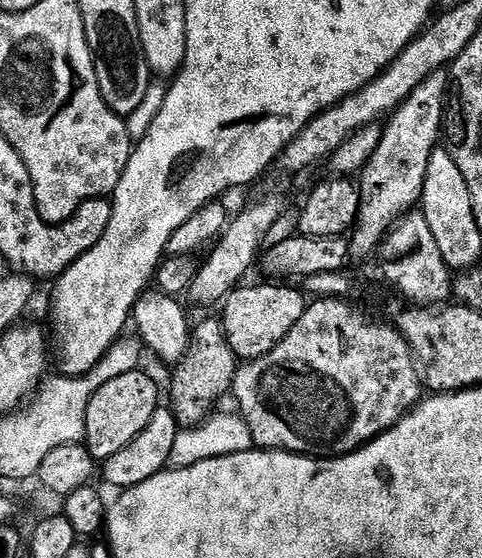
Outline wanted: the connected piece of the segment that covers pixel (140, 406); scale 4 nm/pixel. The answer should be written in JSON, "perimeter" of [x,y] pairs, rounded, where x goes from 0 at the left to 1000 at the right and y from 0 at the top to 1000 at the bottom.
{"perimeter":[[[282,659],[263,665],[263,672],[247,672],[247,679],[230,679],[185,717],[176,738],[172,796],[195,828],[214,830],[230,823],[230,815],[247,815],[247,808],[255,808],[255,801],[280,789],[305,765],[305,758],[313,758],[313,744],[322,744],[336,724],[324,686],[293,667],[290,659]]]}

